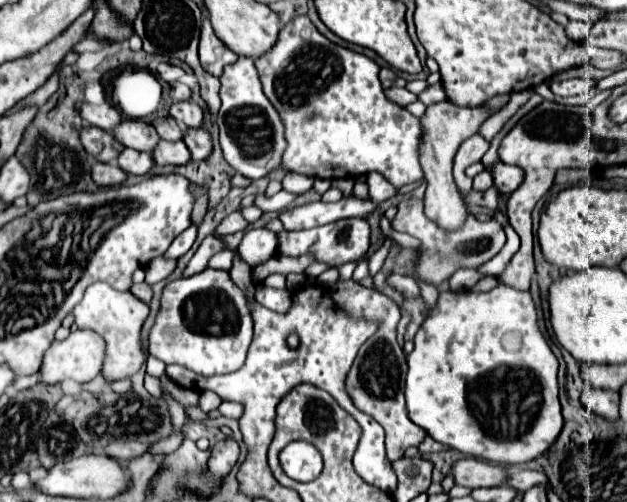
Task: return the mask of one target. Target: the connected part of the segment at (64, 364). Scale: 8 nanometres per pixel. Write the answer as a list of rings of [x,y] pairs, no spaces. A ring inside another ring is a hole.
[[[76,329],[66,339],[52,341],[52,345],[46,349],[42,367],[40,367],[40,381],[44,385],[56,385],[64,379],[86,383],[86,381],[92,381],[100,373],[102,361],[104,361],[104,339],[94,331]]]

